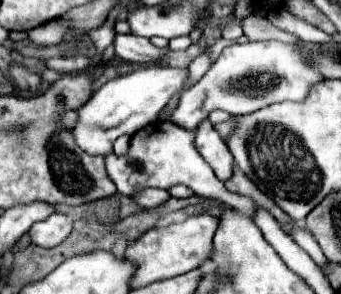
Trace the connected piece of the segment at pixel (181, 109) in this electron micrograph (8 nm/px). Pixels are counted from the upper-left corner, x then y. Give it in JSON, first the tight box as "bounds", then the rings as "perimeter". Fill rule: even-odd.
{"bounds":[172,42,324,130],"perimeter":[[[246,42],[228,46],[212,68],[202,76],[200,82],[182,92],[176,110],[172,112],[172,122],[194,130],[208,114],[216,108],[230,112],[232,116],[252,114],[268,104],[294,100],[300,102],[308,96],[312,84],[322,82],[324,76],[318,74],[300,54],[296,44],[284,42]]]}

